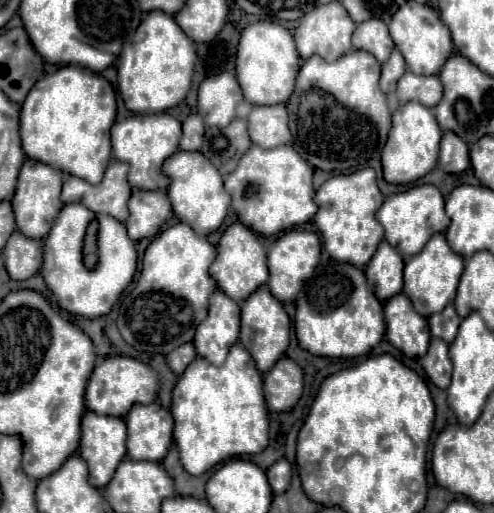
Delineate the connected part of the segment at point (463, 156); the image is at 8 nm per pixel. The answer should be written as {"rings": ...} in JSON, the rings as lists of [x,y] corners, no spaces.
{"rings":[[[444,132],[440,142],[440,168],[448,174],[460,174],[470,166],[469,146],[454,132]]]}

